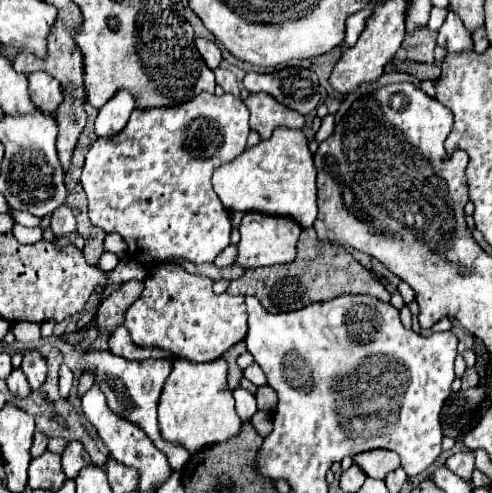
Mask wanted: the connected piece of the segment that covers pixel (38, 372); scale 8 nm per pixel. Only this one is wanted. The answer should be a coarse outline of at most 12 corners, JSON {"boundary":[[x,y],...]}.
{"boundary":[[26,352],[22,370],[38,390],[46,378],[46,358]]}

